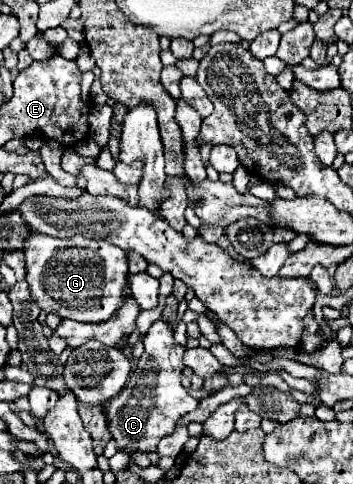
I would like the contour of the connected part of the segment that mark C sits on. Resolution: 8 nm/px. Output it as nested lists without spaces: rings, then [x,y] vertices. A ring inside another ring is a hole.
[[[161,319],[153,323],[145,335],[145,351],[135,363],[129,383],[123,391],[107,401],[105,413],[109,417],[109,431],[117,443],[119,451],[133,455],[135,451],[155,453],[163,437],[175,431],[177,421],[197,409],[197,399],[193,399],[187,389],[181,385],[183,375],[183,353],[185,349],[175,343],[173,331]]]

